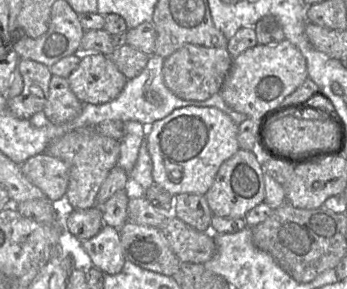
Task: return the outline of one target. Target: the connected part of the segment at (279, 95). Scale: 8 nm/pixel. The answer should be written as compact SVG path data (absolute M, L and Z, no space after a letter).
M284 40L278 44L256 45L233 58L230 70L222 84L219 94L232 110L259 119L266 111L278 106L308 78L306 60L300 50L291 42Z

